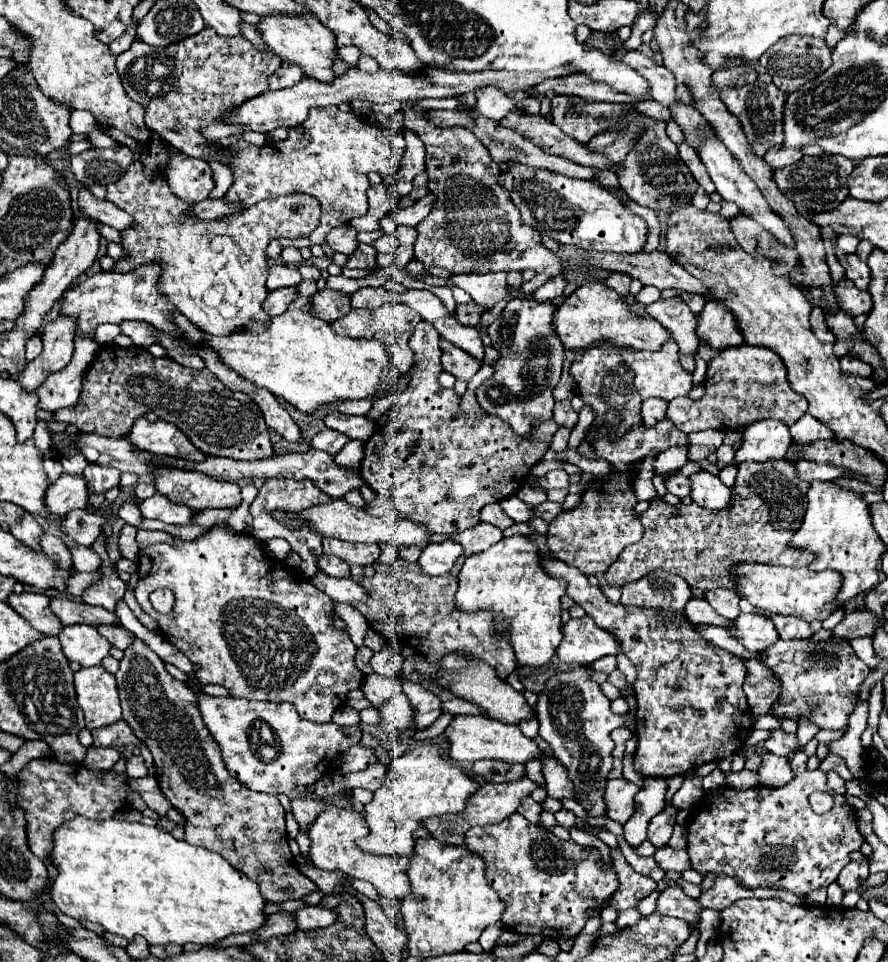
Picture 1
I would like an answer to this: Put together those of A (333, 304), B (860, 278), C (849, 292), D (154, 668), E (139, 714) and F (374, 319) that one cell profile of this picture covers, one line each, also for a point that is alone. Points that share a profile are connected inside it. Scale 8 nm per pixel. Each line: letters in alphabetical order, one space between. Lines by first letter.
A
B
C
D E
F

